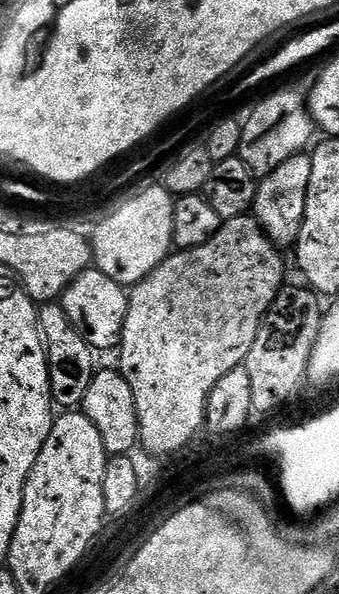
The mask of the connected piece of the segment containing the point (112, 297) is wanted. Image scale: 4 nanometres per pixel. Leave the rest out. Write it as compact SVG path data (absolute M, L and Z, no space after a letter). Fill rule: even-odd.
M89 269L82 272L62 296L62 310L72 328L83 337L93 352L115 352L126 325L129 292L118 281L106 277L106 273Z

